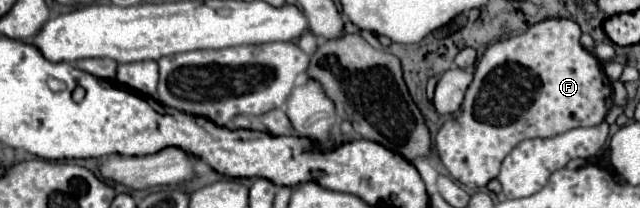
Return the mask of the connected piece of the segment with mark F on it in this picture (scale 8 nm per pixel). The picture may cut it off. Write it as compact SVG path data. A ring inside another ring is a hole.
M549 17L549 19L543 19L535 25L531 25L525 33L517 35L517 37L511 37L511 39L505 39L505 41L497 41L493 45L487 47L487 51L483 53L483 57L477 61L475 65L475 77L473 77L473 83L469 85L467 93L465 93L465 101L461 105L461 113L451 117L443 127L441 131L437 133L437 153L443 161L443 165L449 169L449 173L453 175L453 179L457 179L459 183L463 183L465 187L469 189L483 189L491 179L495 179L499 175L499 169L501 169L501 163L505 159L505 155L509 155L509 151L519 145L521 141L525 139L533 139L533 137L555 137L555 135L561 135L569 129L575 129L575 127L593 127L593 125L599 125L607 111L611 109L613 105L613 89L611 89L611 81L607 79L605 71L603 71L603 63L591 55L583 45L581 45L581 29L579 25L573 21L573 19L555 19L555 17Z

